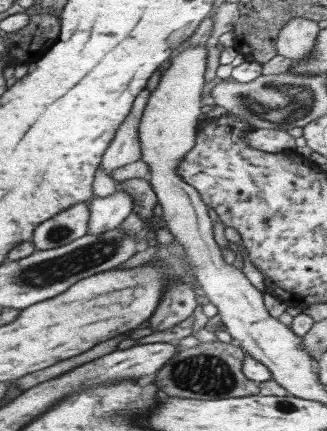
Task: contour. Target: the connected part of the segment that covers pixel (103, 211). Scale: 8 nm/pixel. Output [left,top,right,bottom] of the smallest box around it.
[86,189,132,234]

